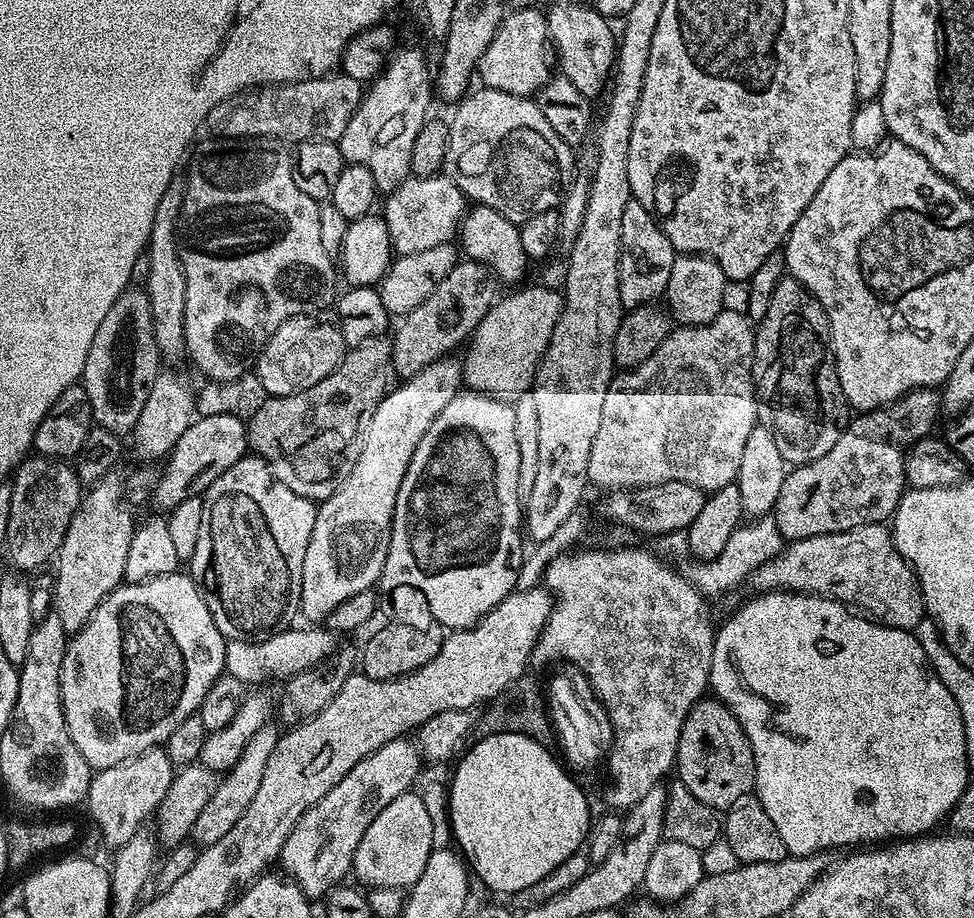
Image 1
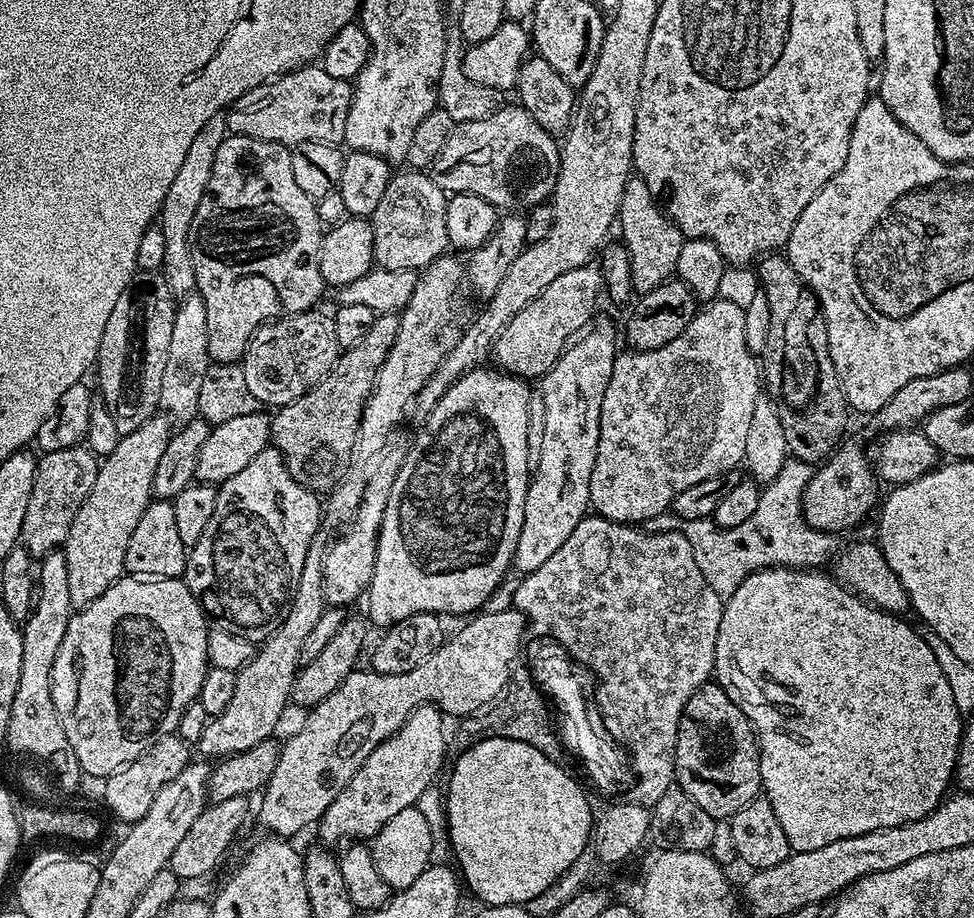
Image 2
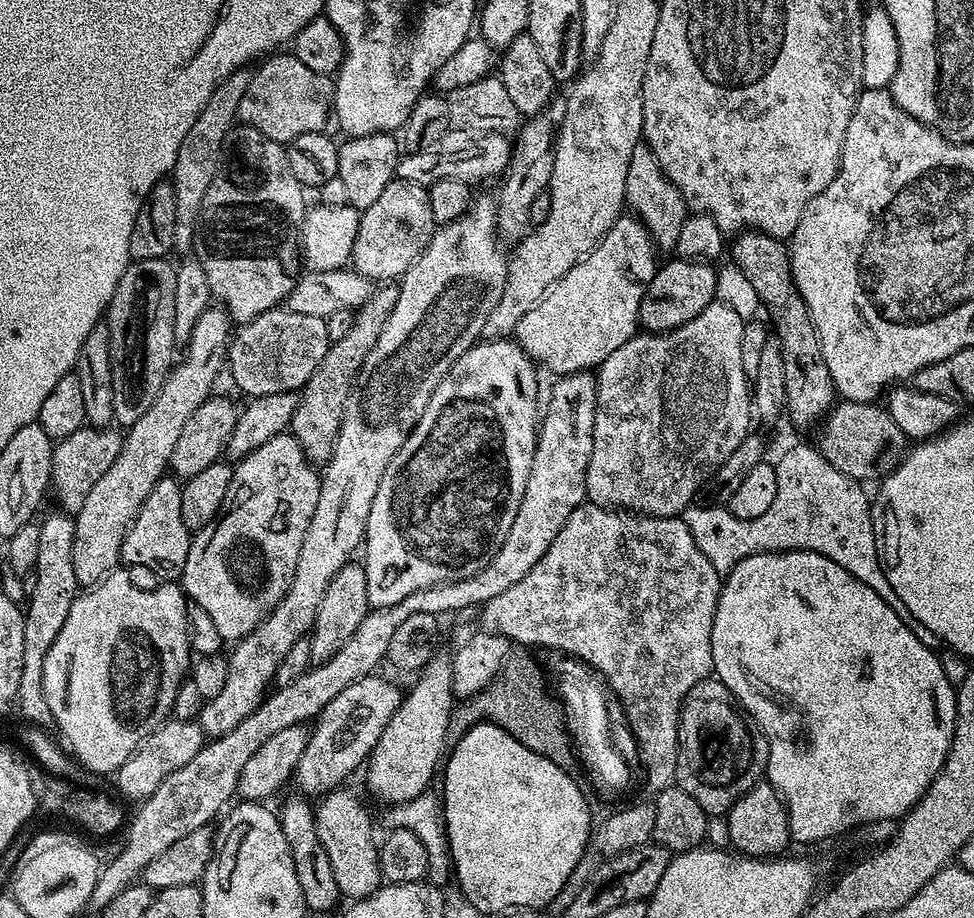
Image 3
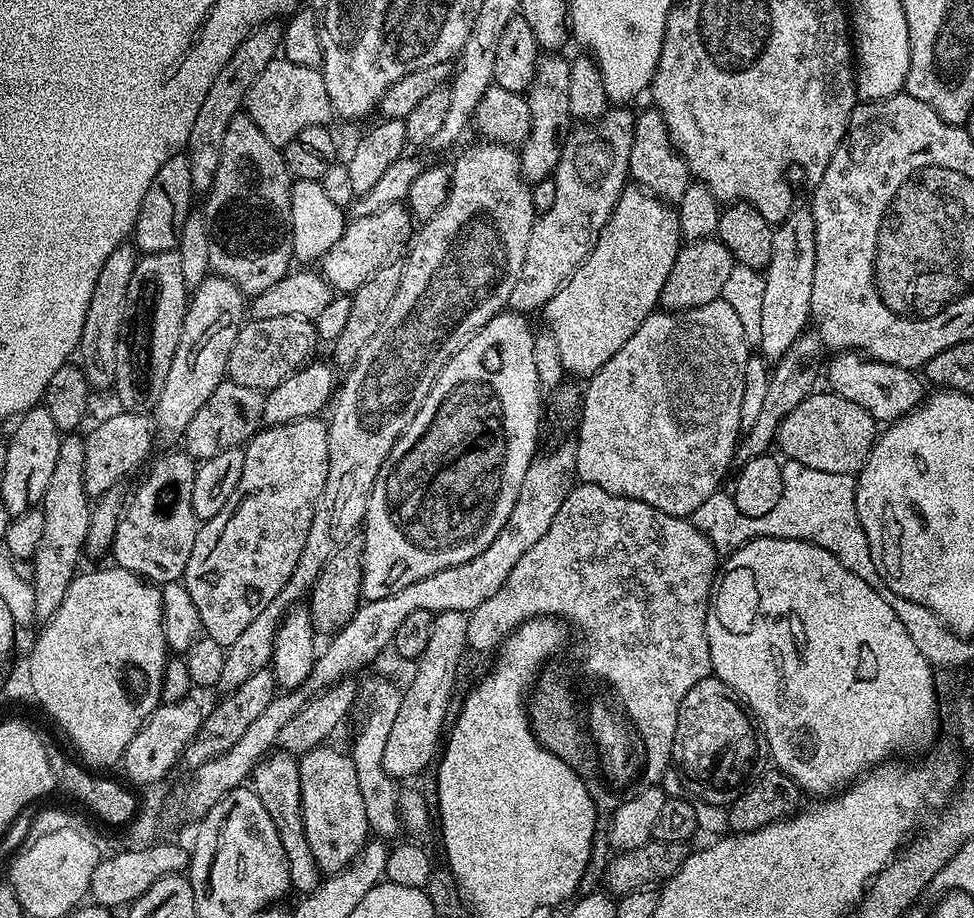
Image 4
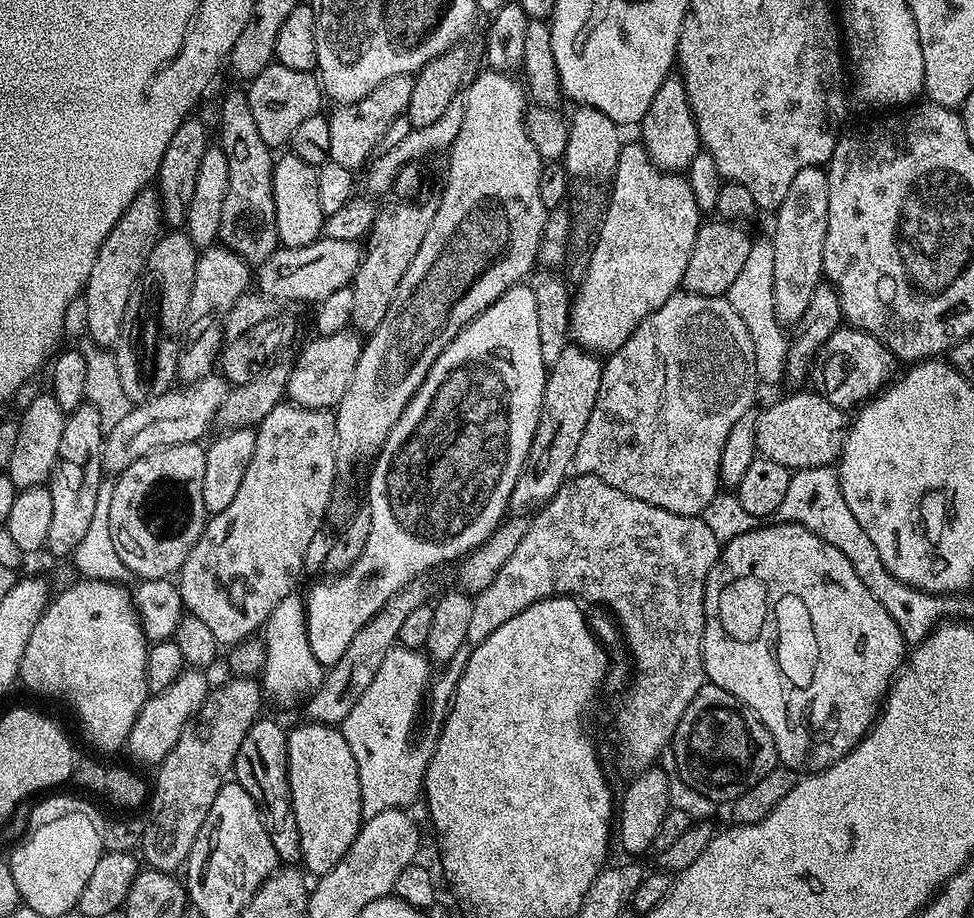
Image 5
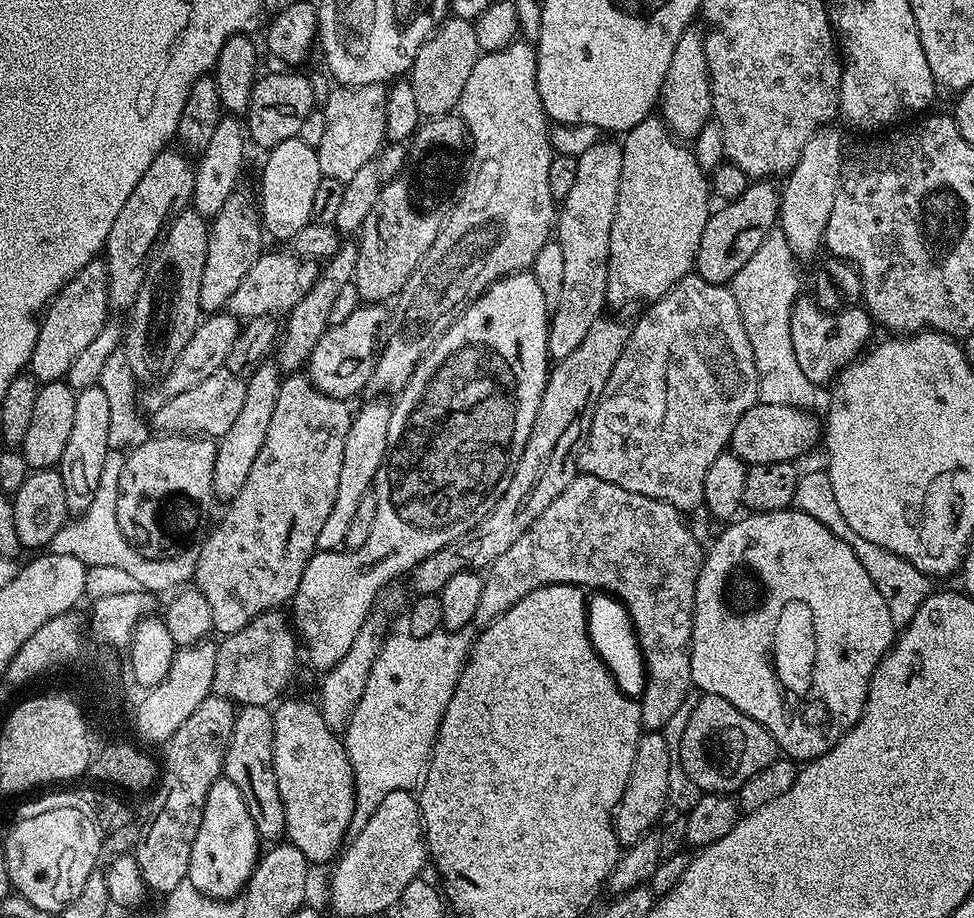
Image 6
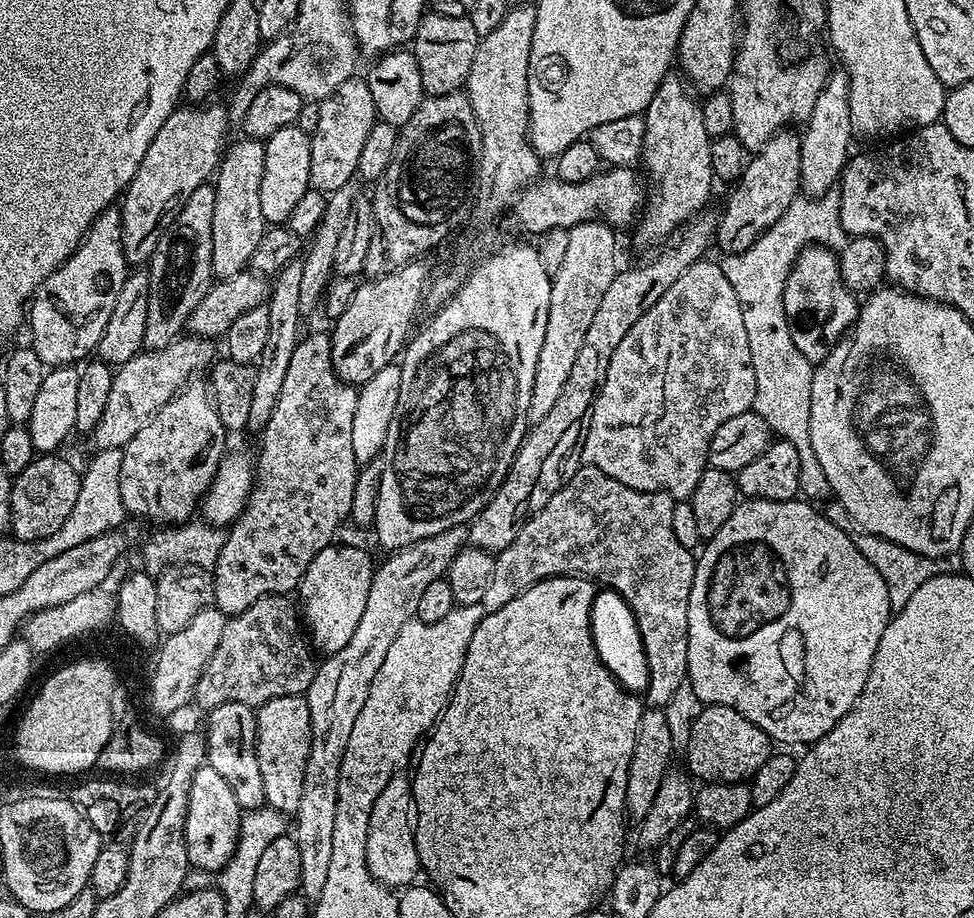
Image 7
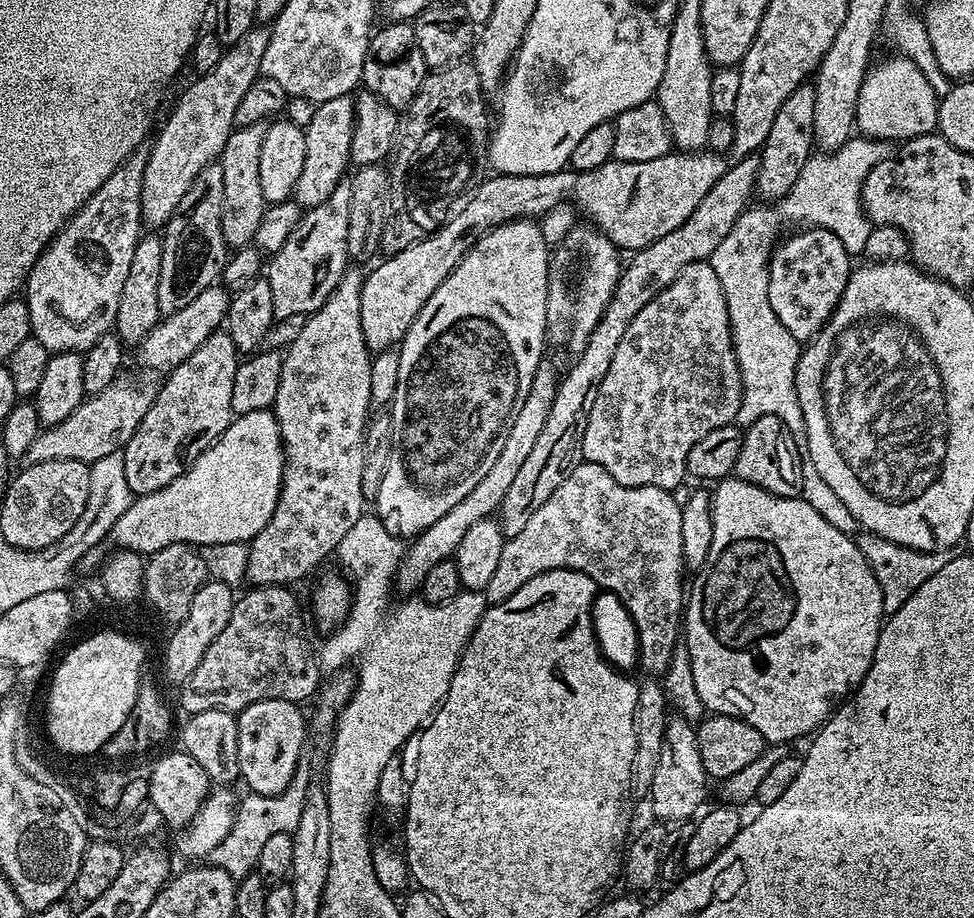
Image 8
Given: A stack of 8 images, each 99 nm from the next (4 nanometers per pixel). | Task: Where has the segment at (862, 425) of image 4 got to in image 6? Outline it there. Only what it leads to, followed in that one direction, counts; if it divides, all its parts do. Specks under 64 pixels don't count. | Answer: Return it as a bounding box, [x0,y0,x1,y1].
[730,402,822,464]

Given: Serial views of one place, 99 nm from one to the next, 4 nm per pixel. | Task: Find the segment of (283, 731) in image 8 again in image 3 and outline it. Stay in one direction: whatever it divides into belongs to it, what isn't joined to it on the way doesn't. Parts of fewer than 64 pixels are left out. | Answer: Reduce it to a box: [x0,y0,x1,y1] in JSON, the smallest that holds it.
[315,791,382,902]

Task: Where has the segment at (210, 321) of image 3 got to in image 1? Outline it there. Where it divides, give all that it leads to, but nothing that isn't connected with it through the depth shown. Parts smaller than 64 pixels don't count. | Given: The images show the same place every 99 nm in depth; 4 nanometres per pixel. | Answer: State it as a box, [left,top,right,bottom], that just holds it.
[52,470,136,634]

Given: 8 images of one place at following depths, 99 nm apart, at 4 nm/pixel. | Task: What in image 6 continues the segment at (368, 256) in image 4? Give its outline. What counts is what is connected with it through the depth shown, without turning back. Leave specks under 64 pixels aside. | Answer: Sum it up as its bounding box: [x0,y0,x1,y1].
[227,250,318,318]

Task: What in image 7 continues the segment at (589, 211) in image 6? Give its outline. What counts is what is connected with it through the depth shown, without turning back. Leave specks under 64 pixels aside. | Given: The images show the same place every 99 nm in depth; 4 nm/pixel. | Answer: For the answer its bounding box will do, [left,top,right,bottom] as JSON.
[529,219,617,425]

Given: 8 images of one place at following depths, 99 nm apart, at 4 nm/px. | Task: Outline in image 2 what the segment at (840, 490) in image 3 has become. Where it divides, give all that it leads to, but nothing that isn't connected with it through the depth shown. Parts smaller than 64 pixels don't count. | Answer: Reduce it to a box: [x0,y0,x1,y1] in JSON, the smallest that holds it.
[678,458,833,598]

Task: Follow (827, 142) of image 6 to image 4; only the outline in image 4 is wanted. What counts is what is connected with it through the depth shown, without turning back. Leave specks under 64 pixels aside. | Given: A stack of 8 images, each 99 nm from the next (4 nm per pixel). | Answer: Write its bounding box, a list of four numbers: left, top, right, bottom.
[758,206,815,362]

